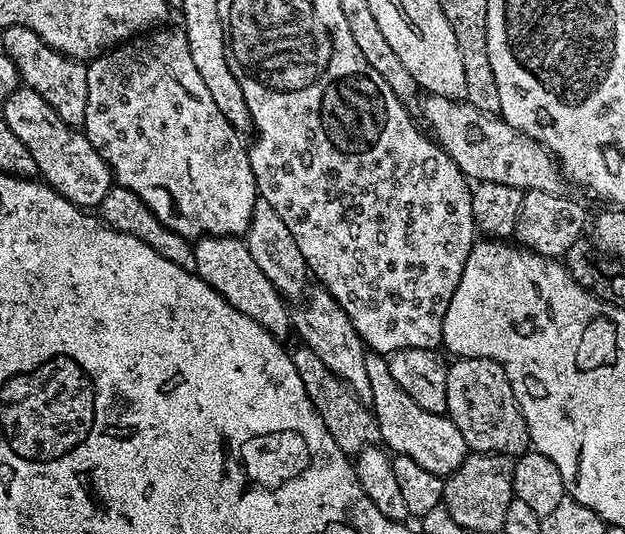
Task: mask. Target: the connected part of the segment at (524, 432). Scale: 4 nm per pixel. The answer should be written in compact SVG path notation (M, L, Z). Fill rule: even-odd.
M459 358L449 363L446 414L456 424L456 428L460 428L460 436L464 436L467 447L473 453L521 456L531 449L530 433L518 407L516 396L512 392L512 384L504 372L504 368L492 360Z

